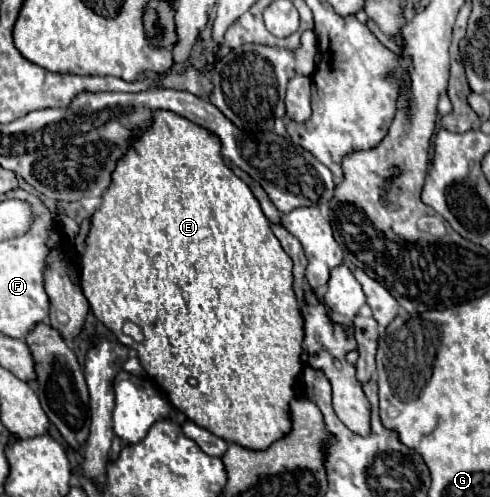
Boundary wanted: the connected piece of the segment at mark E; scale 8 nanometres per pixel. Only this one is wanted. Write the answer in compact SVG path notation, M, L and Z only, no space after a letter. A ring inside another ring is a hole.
M168 110L154 112L154 124L148 130L144 130L136 140L132 140L132 148L118 162L112 174L112 184L104 192L100 208L92 216L92 228L86 238L86 252L82 256L80 286L94 316L106 328L110 328L124 346L130 346L138 352L138 358L146 374L150 374L156 380L156 384L166 392L166 398L182 414L186 414L188 420L206 428L214 436L224 438L226 442L238 444L248 450L266 450L270 444L284 438L292 428L290 400L294 396L294 384L298 380L298 374L302 372L300 354L302 354L302 340L304 340L304 318L300 316L292 282L294 280L292 280L290 256L282 250L278 238L272 234L270 222L266 220L258 200L254 200L254 194L250 192L250 188L246 188L246 184L222 162L218 138L206 132L204 128L200 128L198 124L174 112L168 112ZM124 322L134 322L142 328L144 332L142 344L136 344L130 336L122 334ZM188 378L196 378L198 384L190 386Z

